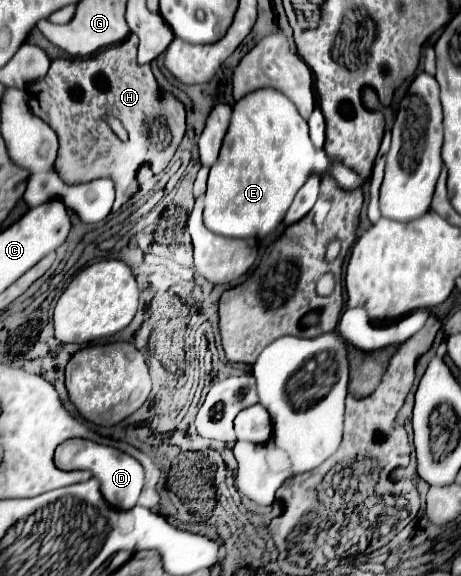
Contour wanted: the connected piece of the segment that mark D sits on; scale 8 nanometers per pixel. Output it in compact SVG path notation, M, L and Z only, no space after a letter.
M68 439L58 445L54 463L62 471L74 471L74 469L90 469L92 475L100 481L100 491L104 499L116 507L116 509L130 509L136 505L138 495L144 485L144 469L142 465L130 457L128 453L108 447L108 445L98 445L90 439Z

